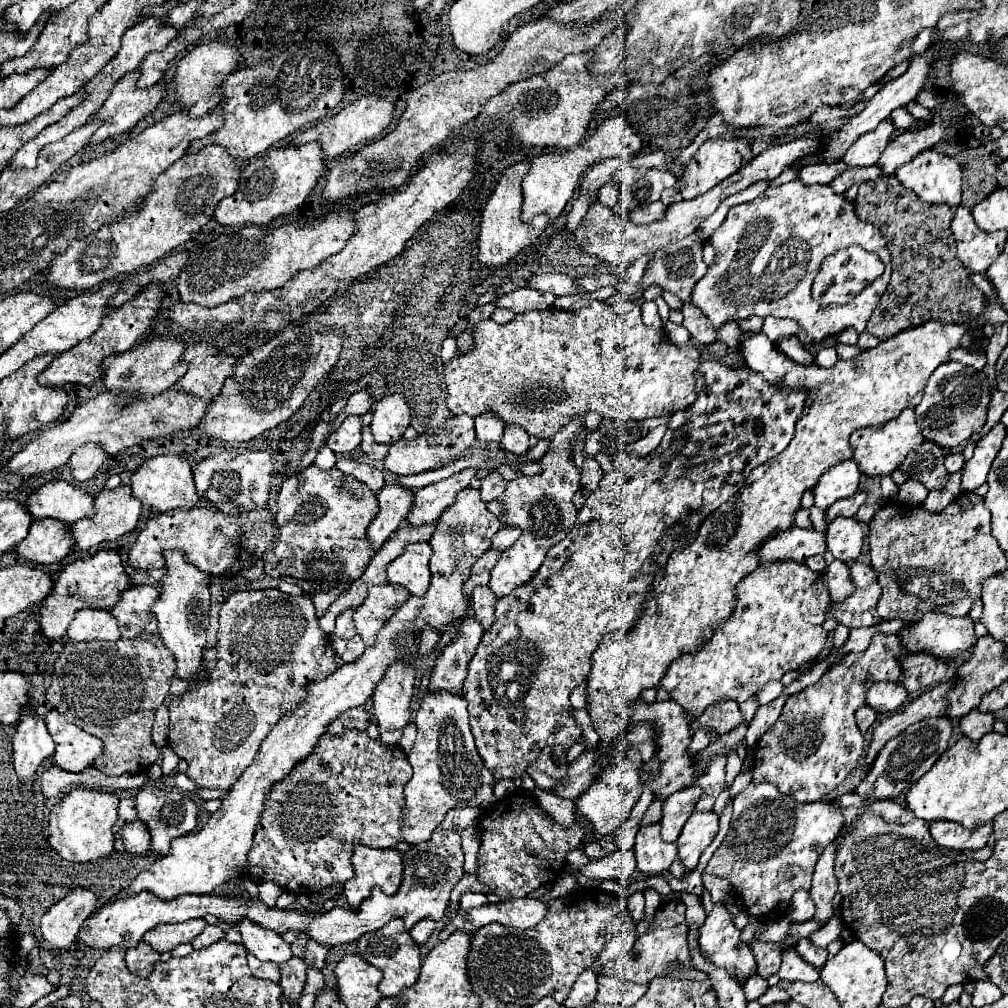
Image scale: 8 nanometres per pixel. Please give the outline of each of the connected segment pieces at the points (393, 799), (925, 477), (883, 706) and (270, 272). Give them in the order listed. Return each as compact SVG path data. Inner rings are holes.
M347 730L347 734L341 736L331 736L331 734L323 734L317 742L317 746L313 748L313 752L303 758L301 762L295 764L295 768L277 784L271 786L271 790L267 792L267 800L265 800L265 812L257 824L257 832L253 838L253 846L247 854L247 862L239 868L239 876L233 880L233 884L239 888L243 878L253 878L255 882L265 882L271 880L275 882L279 888L287 888L293 894L309 894L315 896L319 894L323 888L329 888L333 884L343 886L347 880L351 880L355 876L353 868L351 868L351 854L353 854L353 844L367 844L371 848L393 848L397 842L403 840L401 836L401 822L399 822L399 810L403 808L403 786L405 782L411 778L411 764L407 760L407 754L399 748L399 746L383 746L379 740L373 740L367 736L365 730Z
M923 442L919 450L907 454L907 458L901 462L899 470L911 480L921 482L927 490L941 490L947 482L947 470L943 466L943 448L939 448L933 442Z
M877 682L867 692L867 704L879 714L893 714L905 702L909 694L901 682Z
M331 212L311 224L285 224L275 230L247 226L235 234L223 234L189 252L187 264L177 278L181 302L219 306L245 292L275 290L285 286L297 272L317 268L325 258L339 252L353 234L353 212Z

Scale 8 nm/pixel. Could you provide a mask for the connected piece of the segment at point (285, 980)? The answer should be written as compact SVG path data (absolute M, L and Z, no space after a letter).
M293 956L287 962L279 964L279 968L281 968L281 982L279 982L279 986L283 990L283 996L287 998L289 1004L299 1002L303 986L305 986L305 970L307 970L305 960Z

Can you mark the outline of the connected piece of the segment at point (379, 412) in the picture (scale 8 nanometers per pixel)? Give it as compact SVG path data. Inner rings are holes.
M391 394L375 404L373 422L369 428L375 436L375 442L391 444L403 436L409 422L411 422L411 412L407 402L399 394Z

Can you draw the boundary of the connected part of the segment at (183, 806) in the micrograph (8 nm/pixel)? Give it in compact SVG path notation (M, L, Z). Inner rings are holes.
M147 780L143 788L139 788L139 792L135 796L135 808L137 808L137 818L141 822L145 822L149 832L151 832L153 850L161 856L169 854L169 844L173 838L189 834L199 822L199 806L191 796L181 794L181 792L173 792L173 790L157 788L157 786L153 786L151 780Z

